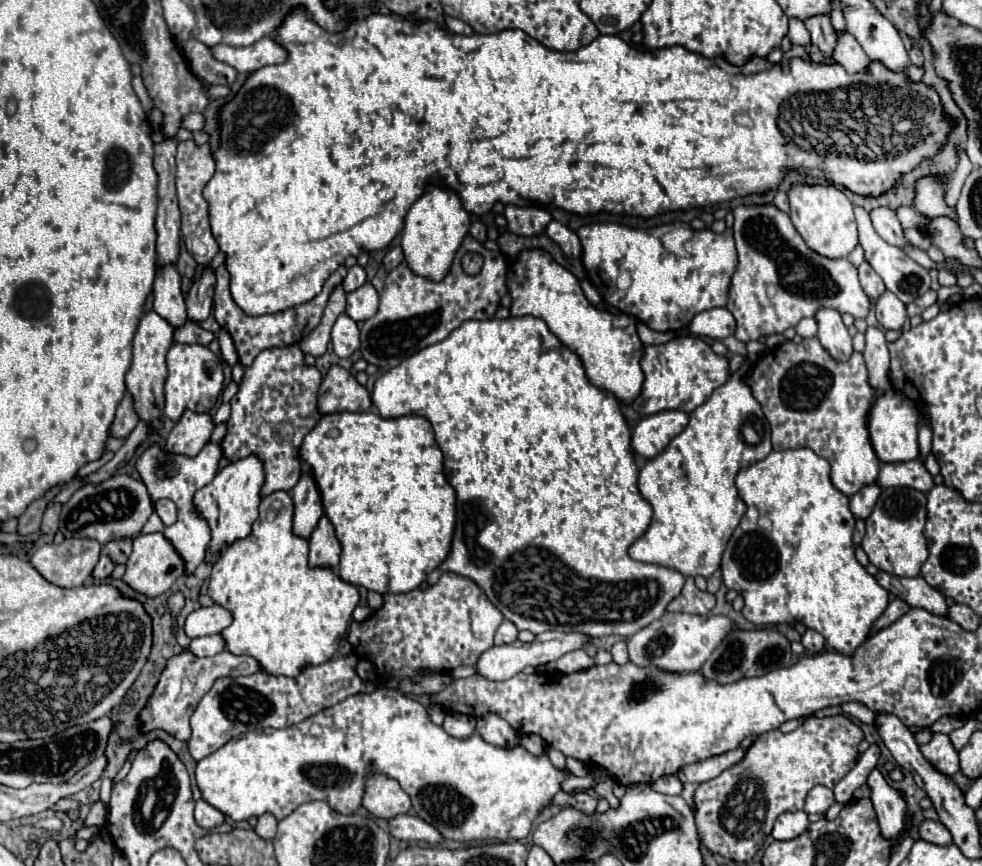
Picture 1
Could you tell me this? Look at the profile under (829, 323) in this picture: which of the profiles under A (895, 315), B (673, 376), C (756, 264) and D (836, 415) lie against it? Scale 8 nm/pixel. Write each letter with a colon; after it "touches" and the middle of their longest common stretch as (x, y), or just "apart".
A: apart
B: apart
C: touches (829, 308)
D: touches (829, 353)

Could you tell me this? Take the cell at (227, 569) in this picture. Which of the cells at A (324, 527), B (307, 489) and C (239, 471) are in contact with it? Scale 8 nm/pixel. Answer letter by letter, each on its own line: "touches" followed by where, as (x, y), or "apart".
A: touches (316, 567)
B: touches (292, 520)
C: touches (242, 538)

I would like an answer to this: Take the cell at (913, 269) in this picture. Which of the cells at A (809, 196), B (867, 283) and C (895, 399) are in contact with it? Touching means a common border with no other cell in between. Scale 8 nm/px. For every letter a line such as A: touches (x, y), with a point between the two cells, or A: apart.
A: touches (856, 225)
B: touches (876, 273)
C: apart

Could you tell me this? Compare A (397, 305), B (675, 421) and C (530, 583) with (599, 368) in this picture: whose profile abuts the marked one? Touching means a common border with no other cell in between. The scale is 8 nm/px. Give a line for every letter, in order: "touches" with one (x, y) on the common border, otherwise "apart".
A: touches (506, 279)
B: apart
C: touches (573, 352)

